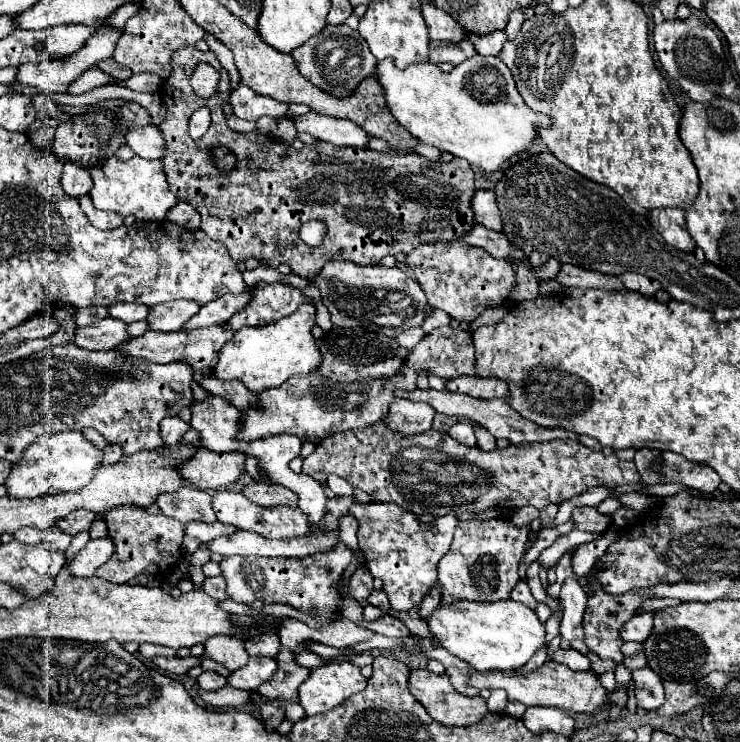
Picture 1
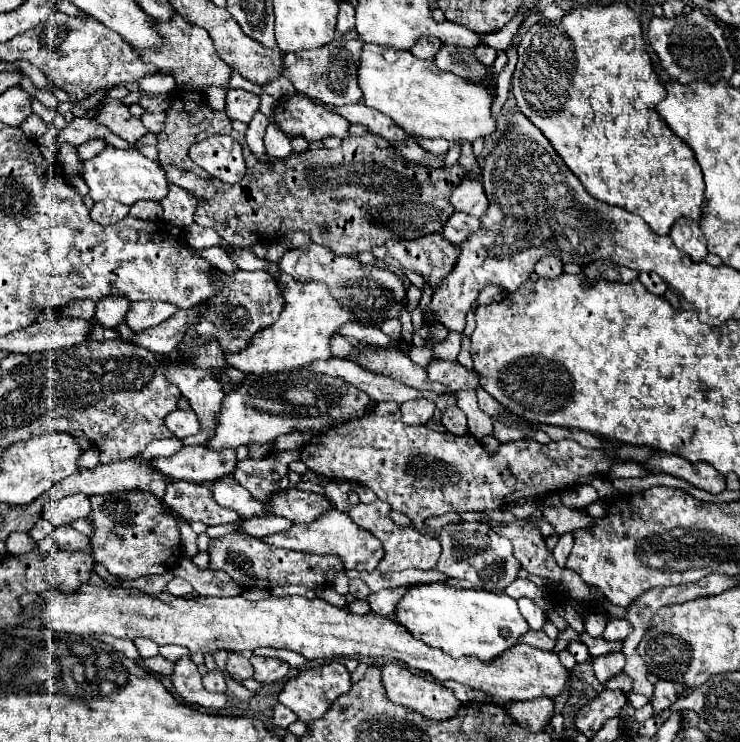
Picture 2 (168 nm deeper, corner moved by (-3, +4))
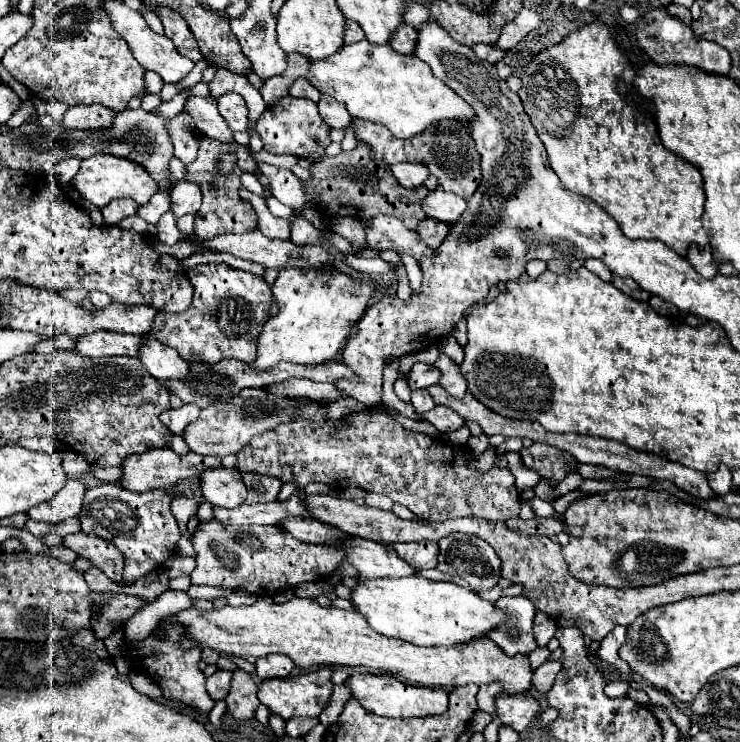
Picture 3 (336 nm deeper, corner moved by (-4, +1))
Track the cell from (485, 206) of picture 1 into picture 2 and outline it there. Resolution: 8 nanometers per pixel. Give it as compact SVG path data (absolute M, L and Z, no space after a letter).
M464 179L464 183L460 183L452 191L450 201L456 207L456 211L464 211L474 217L482 217L488 211L488 199L480 179Z

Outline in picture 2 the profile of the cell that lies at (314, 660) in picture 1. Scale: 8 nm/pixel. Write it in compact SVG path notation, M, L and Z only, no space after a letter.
M252 655L250 659L252 667L254 667L254 675L252 679L256 679L260 685L266 683L274 683L286 677L286 673L290 671L290 665L282 659L276 657L260 657L260 655Z

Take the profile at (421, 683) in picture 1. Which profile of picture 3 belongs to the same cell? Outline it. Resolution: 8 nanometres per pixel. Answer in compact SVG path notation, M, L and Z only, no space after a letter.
M355 672L351 674L345 684L351 688L351 696L367 708L371 714L385 716L385 718L423 718L433 714L443 714L447 710L447 692L443 688L421 688L403 684L395 676L389 674L369 674L369 672Z

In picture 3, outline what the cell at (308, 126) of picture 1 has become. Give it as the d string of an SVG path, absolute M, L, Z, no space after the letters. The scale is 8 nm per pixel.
M285 96L273 108L267 106L267 110L259 116L255 130L263 140L263 150L271 154L293 154L297 158L307 158L309 162L321 162L325 158L325 146L331 142L329 126L319 116L317 104L307 98Z

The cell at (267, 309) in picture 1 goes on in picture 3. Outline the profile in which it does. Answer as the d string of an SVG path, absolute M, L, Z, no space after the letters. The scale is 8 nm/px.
M199 264L187 272L193 286L193 302L181 314L157 312L151 324L151 336L165 346L179 352L185 362L207 362L215 364L223 358L235 358L241 362L255 362L257 334L259 334L259 312L267 314L271 304L271 288L261 276L235 270L227 264Z

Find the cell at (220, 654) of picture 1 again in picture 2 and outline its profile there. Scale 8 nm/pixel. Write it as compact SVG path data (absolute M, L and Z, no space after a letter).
M228 655L228 659L226 659L226 669L228 669L228 673L230 673L236 681L242 681L242 679L246 679L246 677L252 677L252 673L254 673L250 661L248 661L244 655Z

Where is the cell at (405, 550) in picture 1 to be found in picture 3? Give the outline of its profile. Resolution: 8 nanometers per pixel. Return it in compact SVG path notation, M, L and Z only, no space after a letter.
M407 542L407 544L393 544L395 552L409 562L413 568L435 568L439 546L437 542Z

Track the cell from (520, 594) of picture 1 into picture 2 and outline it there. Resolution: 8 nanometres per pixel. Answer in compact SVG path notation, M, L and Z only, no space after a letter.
M520 597L520 599L518 599L518 607L520 607L520 611L522 611L522 617L530 623L532 629L542 629L544 621L546 621L546 615L544 615L544 611L542 611L532 599Z

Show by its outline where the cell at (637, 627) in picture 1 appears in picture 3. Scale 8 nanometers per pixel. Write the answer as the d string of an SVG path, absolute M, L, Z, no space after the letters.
M615 626L615 630L611 630L603 640L601 640L601 646L597 650L597 656L609 664L615 664L625 676L631 674L631 668L627 666L627 662L623 662L617 654L619 646L625 642L625 628L623 626Z

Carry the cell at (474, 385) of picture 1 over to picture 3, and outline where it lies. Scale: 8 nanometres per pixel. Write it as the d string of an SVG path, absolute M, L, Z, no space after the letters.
M417 362L417 364L413 364L413 368L407 374L407 384L409 384L411 390L415 390L415 388L427 388L431 384L437 384L439 376L441 374L439 374L439 370L435 366Z

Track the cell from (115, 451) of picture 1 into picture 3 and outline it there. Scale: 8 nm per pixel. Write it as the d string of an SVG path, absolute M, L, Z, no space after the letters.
M67 450L67 452L61 452L59 456L61 456L61 466L63 466L63 470L65 470L67 476L79 478L79 476L91 472L91 464L85 460L83 454Z

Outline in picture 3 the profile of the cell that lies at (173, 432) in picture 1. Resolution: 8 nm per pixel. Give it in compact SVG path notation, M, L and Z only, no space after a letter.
M183 404L181 408L175 408L175 410L167 410L161 414L161 422L177 436L181 436L181 432L185 430L185 426L189 422L193 422L197 416L199 416L201 408L195 406L195 404Z

